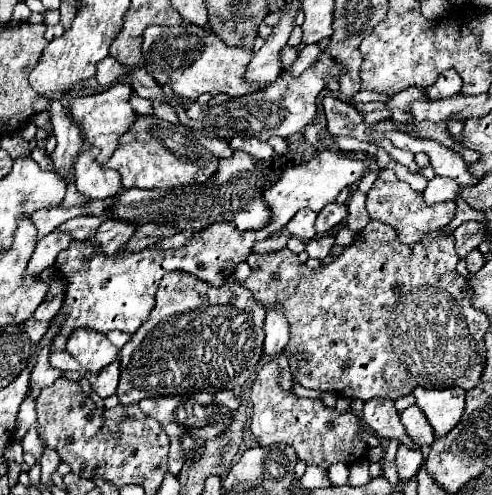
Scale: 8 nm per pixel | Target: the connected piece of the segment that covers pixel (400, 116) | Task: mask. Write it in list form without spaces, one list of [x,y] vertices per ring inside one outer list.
[[[409,87],[409,89],[403,89],[399,93],[395,93],[395,97],[389,97],[389,101],[385,103],[385,109],[391,111],[391,121],[395,123],[403,123],[407,121],[407,109],[409,109],[409,103],[415,101],[415,99],[423,99],[423,93],[421,89],[415,89],[415,87]]]

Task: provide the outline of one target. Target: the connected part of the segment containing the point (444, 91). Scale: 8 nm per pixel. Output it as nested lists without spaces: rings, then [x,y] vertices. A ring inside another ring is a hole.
[[[451,69],[441,73],[431,87],[423,89],[423,93],[429,101],[445,99],[445,97],[451,97],[451,95],[457,95],[459,91],[461,91],[461,79],[459,79],[457,71],[451,71]]]

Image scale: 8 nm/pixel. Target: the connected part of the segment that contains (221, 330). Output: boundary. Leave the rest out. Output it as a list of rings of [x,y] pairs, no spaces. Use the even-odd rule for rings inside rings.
[[[185,271],[167,273],[157,289],[149,321],[131,335],[119,353],[119,403],[133,405],[145,397],[199,391],[213,395],[241,387],[263,355],[263,311],[265,307],[233,275],[225,277],[221,287],[213,287]]]

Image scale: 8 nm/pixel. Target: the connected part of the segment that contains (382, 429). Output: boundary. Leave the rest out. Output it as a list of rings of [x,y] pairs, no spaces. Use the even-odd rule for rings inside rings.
[[[371,399],[371,401],[365,401],[365,407],[363,407],[363,415],[361,415],[363,423],[373,431],[377,433],[377,437],[385,437],[385,439],[399,439],[403,445],[411,447],[411,449],[419,449],[415,447],[415,443],[411,443],[411,439],[405,435],[403,431],[403,425],[399,421],[399,413],[397,409],[393,407],[393,401],[389,399]]]

